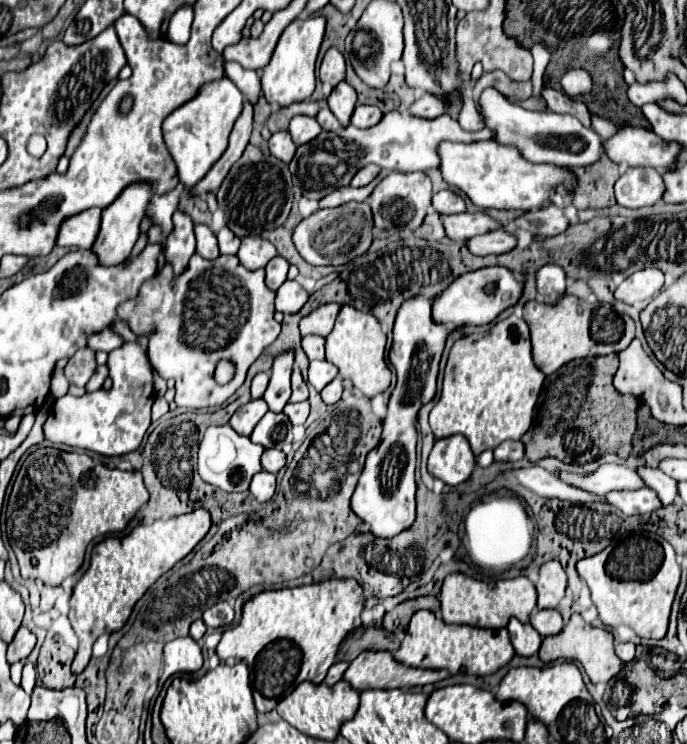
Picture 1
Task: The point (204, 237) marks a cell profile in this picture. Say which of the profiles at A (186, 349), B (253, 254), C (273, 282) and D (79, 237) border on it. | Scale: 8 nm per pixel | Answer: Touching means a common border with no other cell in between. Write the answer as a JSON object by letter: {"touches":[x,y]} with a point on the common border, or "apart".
{"A":{"touches":[203,256]},"B":"apart","C":"apart","D":"apart"}

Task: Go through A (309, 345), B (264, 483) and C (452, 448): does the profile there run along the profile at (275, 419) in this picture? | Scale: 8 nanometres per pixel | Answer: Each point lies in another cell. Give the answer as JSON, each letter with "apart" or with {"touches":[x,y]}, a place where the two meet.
{"A":"apart","B":"apart","C":"apart"}

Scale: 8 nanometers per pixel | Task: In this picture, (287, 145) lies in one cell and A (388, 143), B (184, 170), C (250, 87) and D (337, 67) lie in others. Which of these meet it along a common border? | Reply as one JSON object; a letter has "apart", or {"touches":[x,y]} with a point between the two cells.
{"A":{"touches":[294,154]},"B":"apart","C":"apart","D":"apart"}

